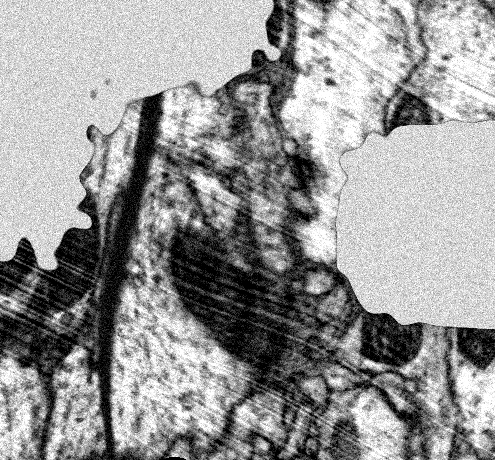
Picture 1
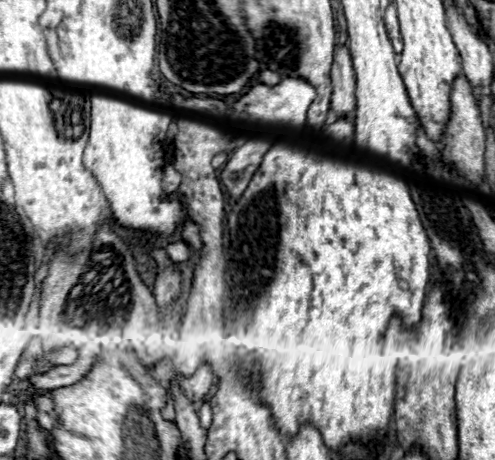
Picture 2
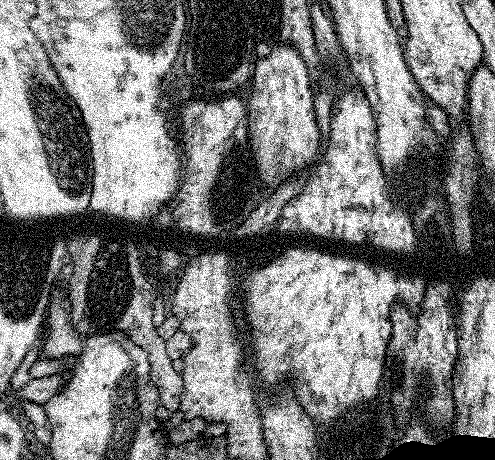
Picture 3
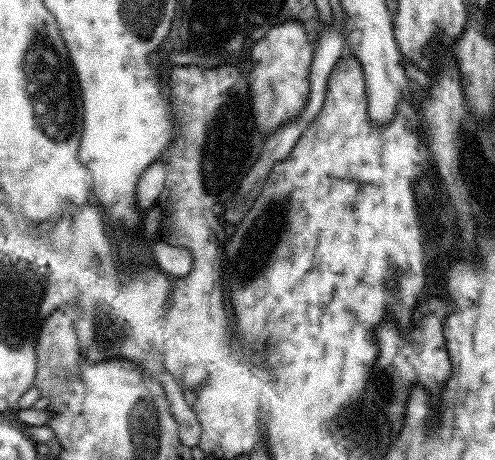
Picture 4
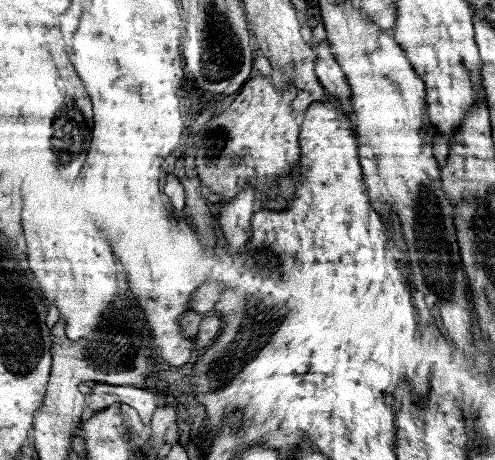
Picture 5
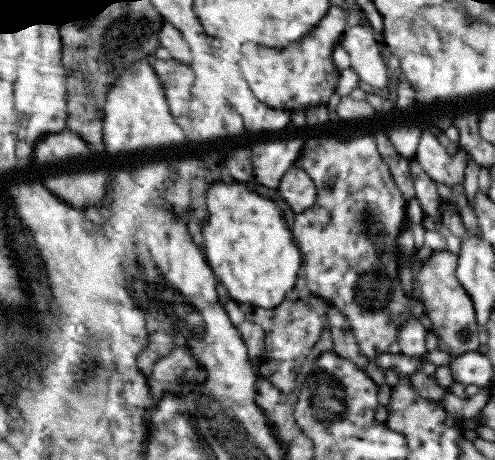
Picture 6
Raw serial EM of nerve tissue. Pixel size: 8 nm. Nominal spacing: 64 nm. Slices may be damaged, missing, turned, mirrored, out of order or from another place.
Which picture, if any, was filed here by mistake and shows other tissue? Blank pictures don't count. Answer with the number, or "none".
6

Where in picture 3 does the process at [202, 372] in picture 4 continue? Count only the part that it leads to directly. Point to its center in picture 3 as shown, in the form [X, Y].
[179, 344]

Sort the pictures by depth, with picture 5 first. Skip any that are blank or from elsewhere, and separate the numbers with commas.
5, 1, 2, 3, 4

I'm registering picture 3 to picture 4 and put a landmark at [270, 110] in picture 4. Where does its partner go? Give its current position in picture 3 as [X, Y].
[277, 146]

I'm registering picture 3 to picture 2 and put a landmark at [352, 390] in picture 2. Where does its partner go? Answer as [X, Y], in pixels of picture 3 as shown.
[344, 378]

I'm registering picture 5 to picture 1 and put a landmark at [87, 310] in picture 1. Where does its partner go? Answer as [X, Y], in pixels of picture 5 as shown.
[420, 298]

